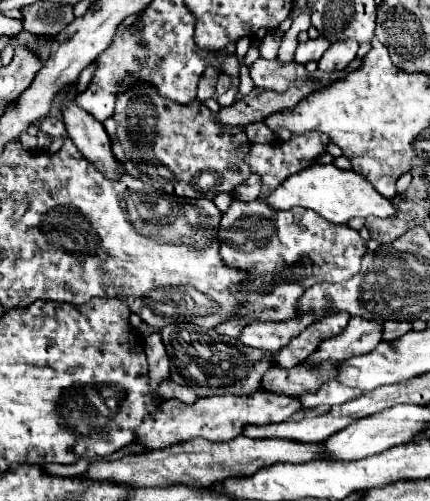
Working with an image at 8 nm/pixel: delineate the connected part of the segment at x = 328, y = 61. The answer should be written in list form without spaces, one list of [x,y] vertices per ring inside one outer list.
[[[355,39],[331,43],[331,47],[319,59],[319,71],[343,71],[355,59],[357,49],[359,43],[355,43]]]

